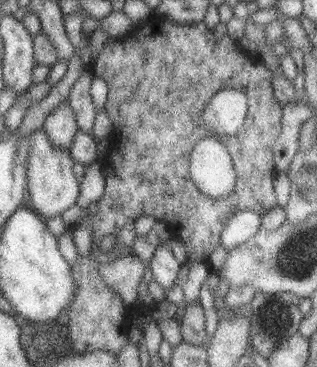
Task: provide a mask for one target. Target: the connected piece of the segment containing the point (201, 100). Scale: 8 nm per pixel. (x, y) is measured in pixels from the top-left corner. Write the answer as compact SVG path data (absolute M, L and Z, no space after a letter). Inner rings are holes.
M169 21L157 23L155 33L145 39L143 24L137 27L129 37L123 40L109 39L97 53L95 61L90 65L94 77L108 85L107 99L102 110L111 121L111 130L117 129L116 137L109 138L106 153L98 162L103 173L104 190L97 201L97 210L75 223L87 225L91 229L91 243L99 245L105 235L112 235L117 242L109 255L116 254L120 249L118 241L119 229L125 223L131 223L138 217L153 216L157 221L166 223L174 238L183 241L186 247L186 265L177 271L177 282L185 281L189 271L187 265L191 262L201 262L207 268L208 257L219 246L219 234L227 218L237 210L251 210L262 216L269 209L275 208L276 199L273 191L274 169L271 149L279 135L279 119L282 107L272 95L270 71L261 67L255 55L244 53L236 41L224 34L215 39L211 30L201 21L197 25L173 25ZM225 89L241 92L249 101L249 111L246 112L244 125L236 131L235 136L222 137L221 143L229 153L236 175L233 189L227 196L213 199L203 195L190 181L188 171L188 156L195 143L204 136L209 136L205 130L197 126L199 111L207 105L207 101L218 92Z

